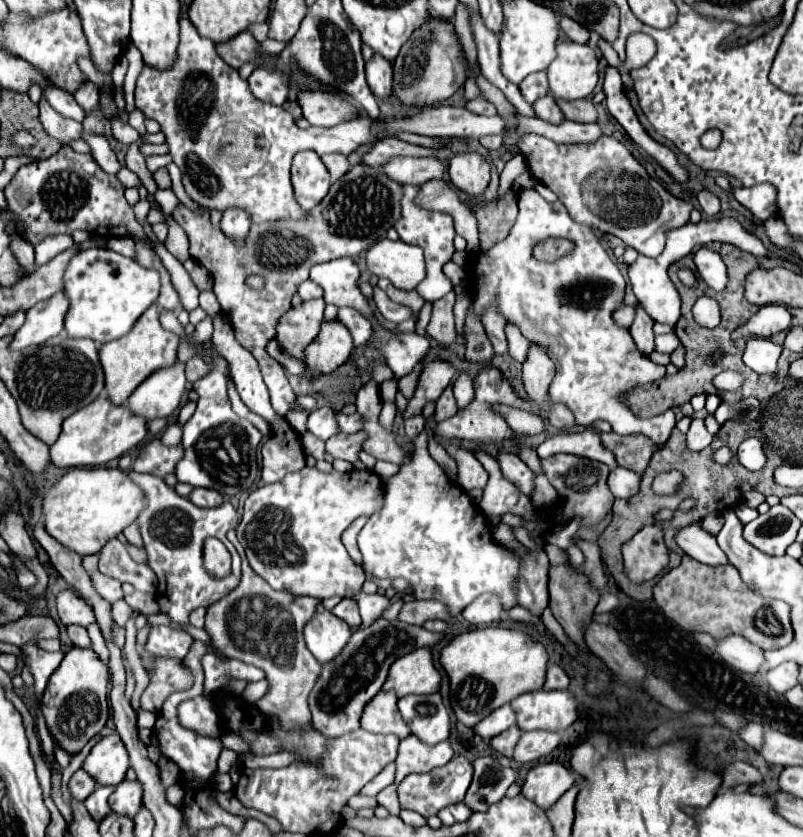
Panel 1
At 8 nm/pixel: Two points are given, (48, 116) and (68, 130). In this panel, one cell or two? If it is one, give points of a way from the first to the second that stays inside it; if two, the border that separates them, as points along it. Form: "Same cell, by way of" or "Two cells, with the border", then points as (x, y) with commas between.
Same cell, by way of (65, 135)

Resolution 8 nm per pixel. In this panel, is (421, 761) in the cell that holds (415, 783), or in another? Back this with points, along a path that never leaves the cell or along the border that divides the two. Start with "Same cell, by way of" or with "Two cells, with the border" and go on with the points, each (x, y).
Two cells, with the border (397, 786), (411, 773), (430, 773), (433, 769), (446, 765), (454, 756)

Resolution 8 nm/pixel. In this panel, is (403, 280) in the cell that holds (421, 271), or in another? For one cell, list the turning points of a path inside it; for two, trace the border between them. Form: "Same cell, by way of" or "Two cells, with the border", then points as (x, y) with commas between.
Same cell, by way of (411, 271)

